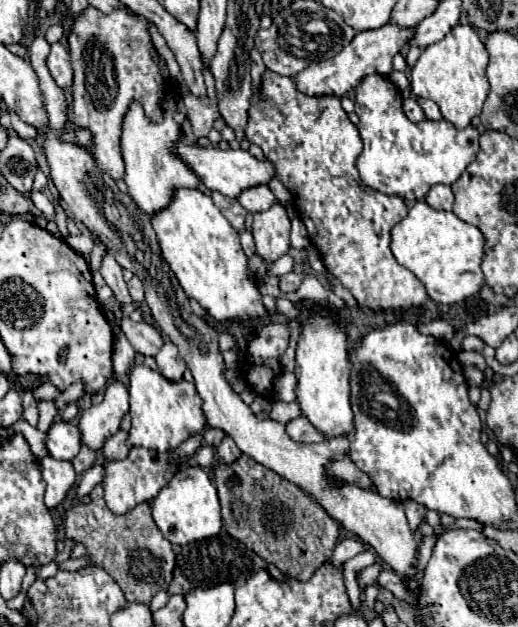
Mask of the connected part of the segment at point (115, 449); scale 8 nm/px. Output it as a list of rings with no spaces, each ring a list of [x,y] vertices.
[[[116,431],[114,435],[110,435],[102,447],[102,455],[106,461],[118,461],[118,459],[126,459],[128,455],[128,445],[126,445],[126,431]]]

